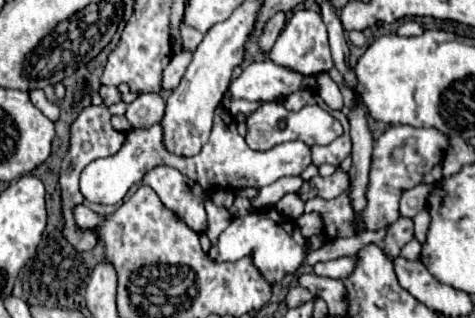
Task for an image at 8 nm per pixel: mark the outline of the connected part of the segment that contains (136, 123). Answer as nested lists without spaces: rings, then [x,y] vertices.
[[[146,93],[132,101],[126,111],[126,119],[132,129],[148,129],[150,125],[160,122],[165,111],[165,101],[158,93]]]

